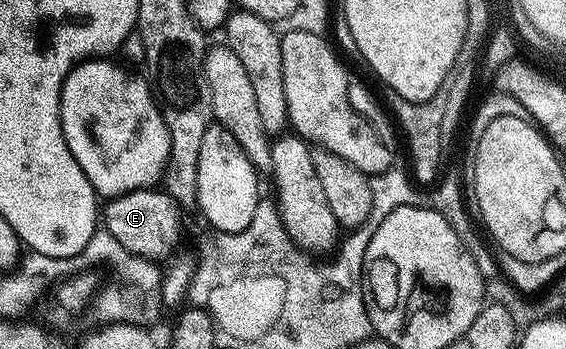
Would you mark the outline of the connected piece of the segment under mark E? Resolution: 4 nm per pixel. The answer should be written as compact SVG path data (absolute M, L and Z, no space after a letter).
M143 188L109 198L102 209L102 225L128 252L158 263L169 258L177 248L178 213L178 206L164 191Z

